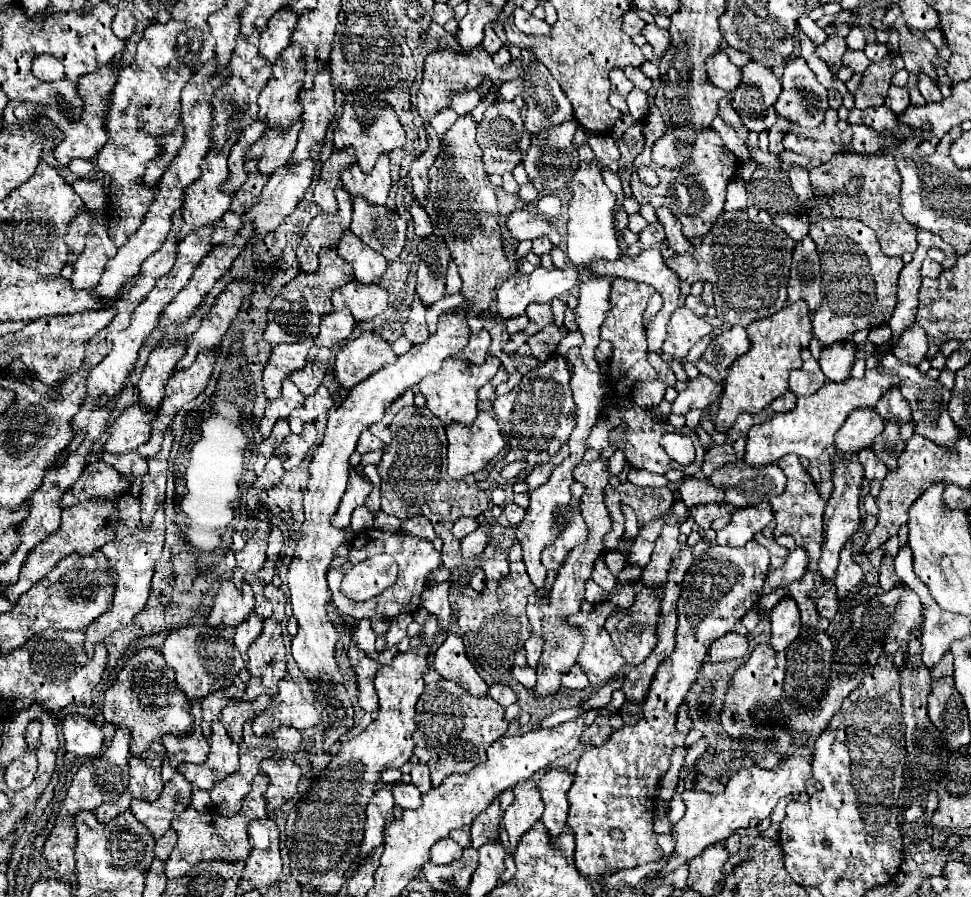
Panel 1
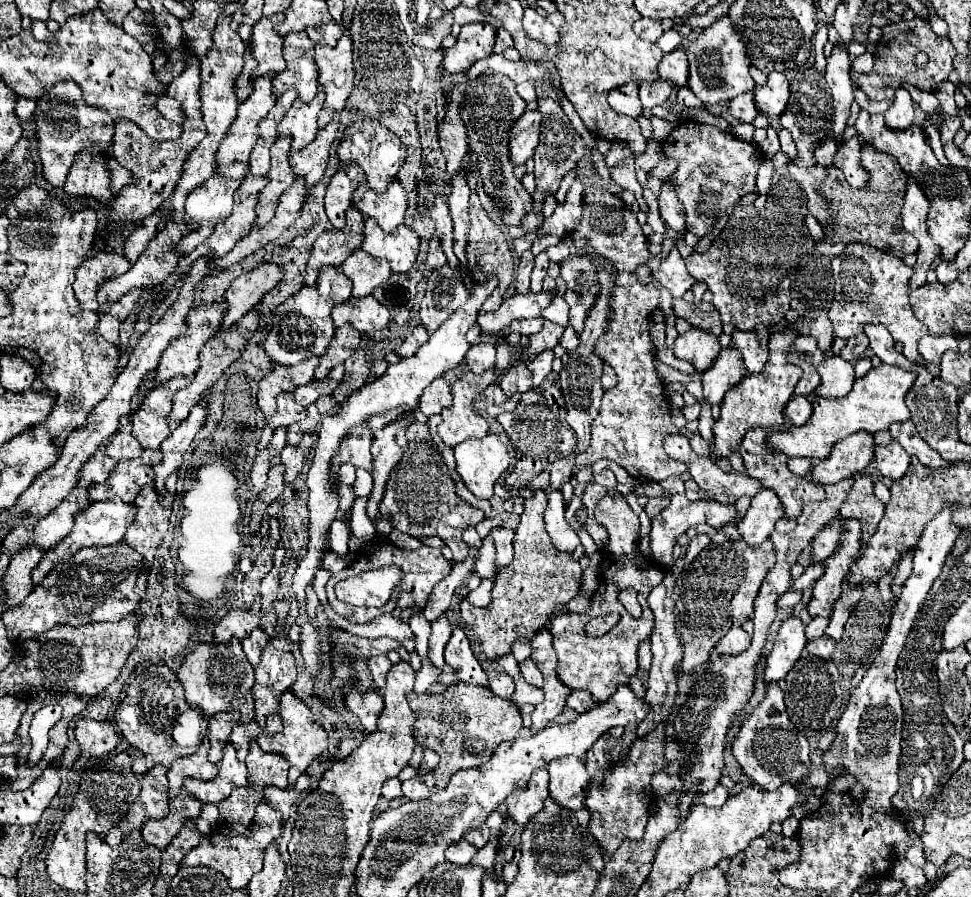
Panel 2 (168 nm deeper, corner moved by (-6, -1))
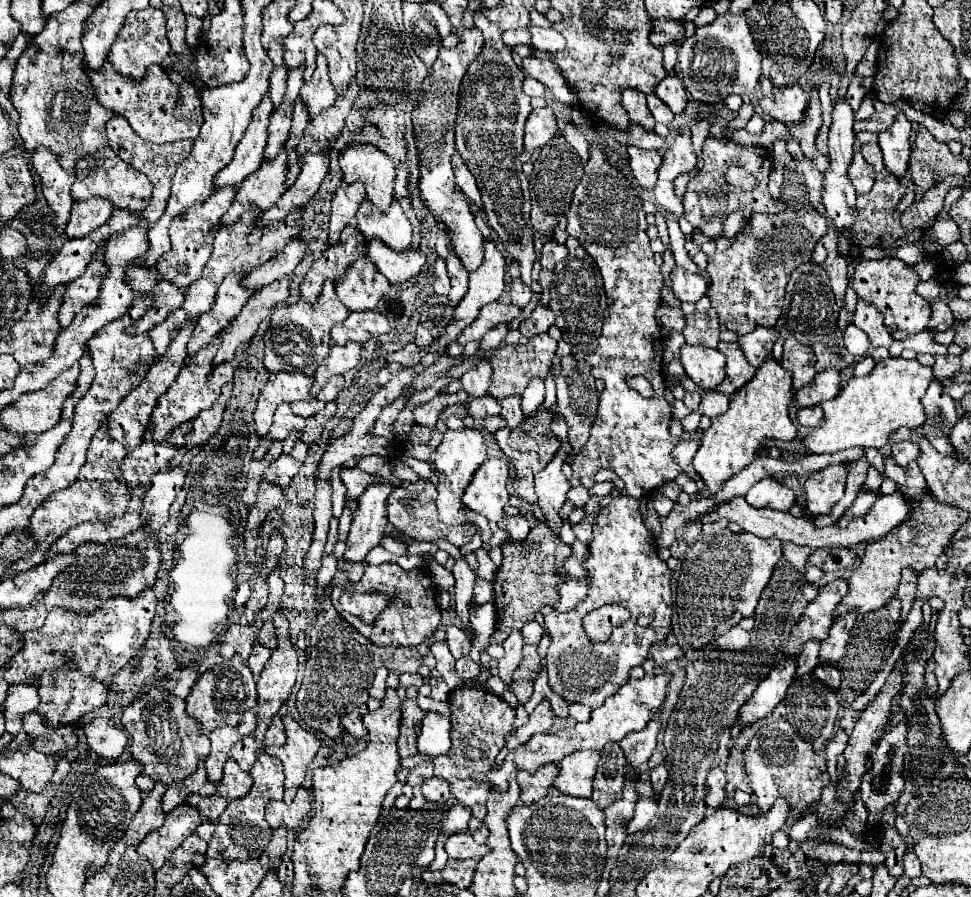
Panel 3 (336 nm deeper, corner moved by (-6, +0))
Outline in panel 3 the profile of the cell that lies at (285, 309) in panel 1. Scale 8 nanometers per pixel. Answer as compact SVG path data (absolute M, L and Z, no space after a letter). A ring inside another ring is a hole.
M326 280L322 286L320 302L296 302L276 308L270 326L264 334L264 366L268 372L302 372L312 376L314 370L324 362L330 348L330 328L348 318L350 310L340 302L334 290L334 282Z

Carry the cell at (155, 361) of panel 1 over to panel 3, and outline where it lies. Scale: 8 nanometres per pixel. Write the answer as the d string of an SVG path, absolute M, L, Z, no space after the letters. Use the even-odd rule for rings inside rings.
M230 274L218 286L218 294L216 294L212 308L198 318L198 324L186 346L190 358L200 348L208 346L212 342L212 338L216 338L218 330L222 330L222 326L226 326L226 322L230 322L230 318L234 318L234 314L240 314L242 306L248 302L250 292L242 290L240 280L242 280L242 274Z

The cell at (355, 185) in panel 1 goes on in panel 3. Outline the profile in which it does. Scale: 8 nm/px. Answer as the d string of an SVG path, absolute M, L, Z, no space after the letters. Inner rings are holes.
M364 198L356 212L356 228L364 234L366 240L372 240L376 236L394 250L404 250L406 246L410 246L412 226L398 200L392 200L390 208L382 212L374 208L368 198Z

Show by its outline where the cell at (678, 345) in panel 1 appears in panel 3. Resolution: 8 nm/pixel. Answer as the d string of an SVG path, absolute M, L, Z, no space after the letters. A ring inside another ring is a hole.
M682 344L680 362L692 382L704 390L712 390L724 378L726 358L720 350L708 346Z

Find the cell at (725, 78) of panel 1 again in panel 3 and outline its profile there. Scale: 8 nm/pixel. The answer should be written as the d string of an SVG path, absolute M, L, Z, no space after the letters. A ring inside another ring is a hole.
M722 14L716 16L716 20L708 26L698 26L696 34L686 38L680 44L680 52L678 52L678 70L682 72L682 82L686 92L698 100L700 104L714 104L714 102L722 102L724 94L748 94L756 88L758 78L760 78L760 50L754 42L754 36L750 32L750 26L744 18L744 14Z

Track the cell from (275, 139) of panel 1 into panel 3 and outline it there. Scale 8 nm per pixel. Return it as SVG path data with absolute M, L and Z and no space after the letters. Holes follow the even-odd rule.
M318 54L316 64L318 66L316 66L310 82L306 82L300 90L300 98L306 104L306 110L310 116L318 116L324 108L330 108L336 100L336 92L328 78L326 58L322 58L322 54Z

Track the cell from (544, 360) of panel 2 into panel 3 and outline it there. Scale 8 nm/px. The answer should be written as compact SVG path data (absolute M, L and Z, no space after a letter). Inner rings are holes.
M542 378L530 380L522 398L524 398L522 400L522 412L524 412L524 416L528 416L544 402L544 382L542 382Z

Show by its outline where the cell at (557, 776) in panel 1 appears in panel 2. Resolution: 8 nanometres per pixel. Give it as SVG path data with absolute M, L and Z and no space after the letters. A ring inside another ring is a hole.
M574 756L558 757L548 765L548 771L550 797L568 811L582 809L591 781L584 760Z

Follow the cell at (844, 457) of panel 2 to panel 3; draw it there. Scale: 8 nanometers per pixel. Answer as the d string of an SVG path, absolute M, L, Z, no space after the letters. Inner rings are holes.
M848 462L828 466L808 476L804 484L804 508L808 514L828 514L830 508L842 498L846 486Z

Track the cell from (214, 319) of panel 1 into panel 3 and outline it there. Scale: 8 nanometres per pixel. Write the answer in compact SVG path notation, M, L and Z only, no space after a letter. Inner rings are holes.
M290 242L282 252L278 252L276 256L272 256L266 264L262 264L256 270L252 270L242 280L242 286L254 294L262 286L266 286L270 282L276 282L276 280L292 274L294 268L298 266L298 262L302 260L302 256L304 256L304 246L298 244L298 242Z

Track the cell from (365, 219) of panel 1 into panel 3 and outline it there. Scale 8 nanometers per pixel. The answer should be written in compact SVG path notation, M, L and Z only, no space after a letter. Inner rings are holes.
M380 238L368 242L366 256L376 264L376 268L388 278L390 284L398 284L416 276L426 262L426 256L420 250L394 250L386 246Z

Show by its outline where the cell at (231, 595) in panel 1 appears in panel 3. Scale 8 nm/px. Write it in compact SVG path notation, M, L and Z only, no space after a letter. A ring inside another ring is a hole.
M255 619L254 624L241 626L236 624L224 634L224 640L220 642L220 656L229 660L234 654L240 654L244 663L248 660L248 654L252 650L252 642L257 639L262 628L261 619Z

